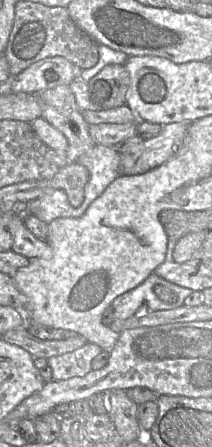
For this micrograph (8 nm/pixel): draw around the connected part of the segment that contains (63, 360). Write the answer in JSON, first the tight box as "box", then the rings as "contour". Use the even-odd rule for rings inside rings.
{"box":[47,342,101,381],"contour":[[[87,342],[72,352],[47,359],[52,370],[52,379],[63,381],[73,377],[83,377],[92,370],[92,360],[100,354],[101,347]]]}

